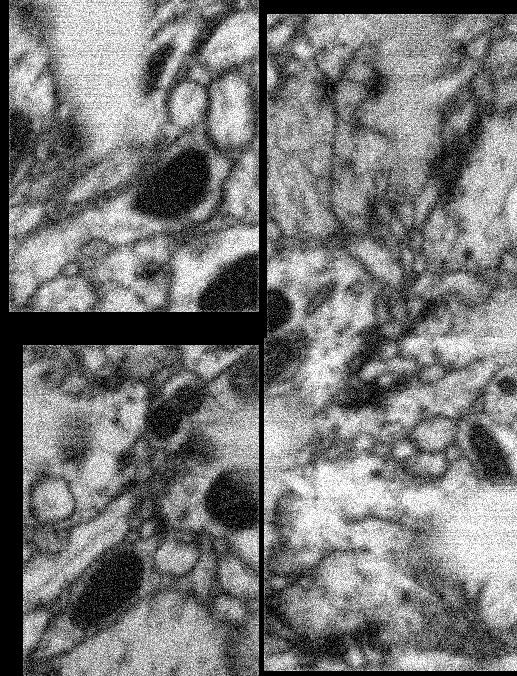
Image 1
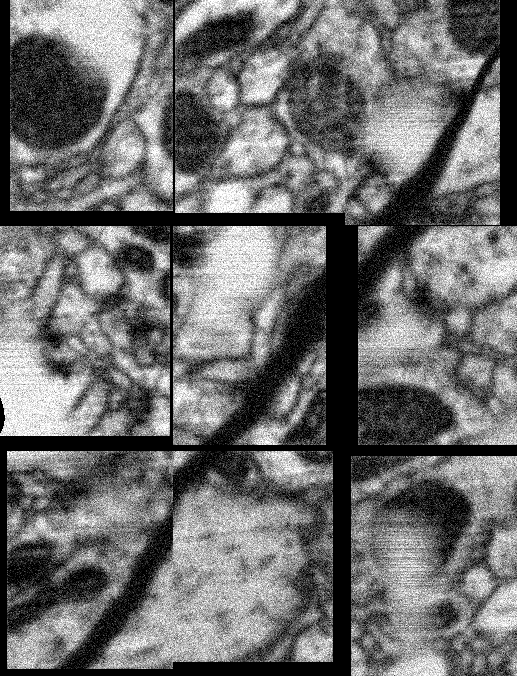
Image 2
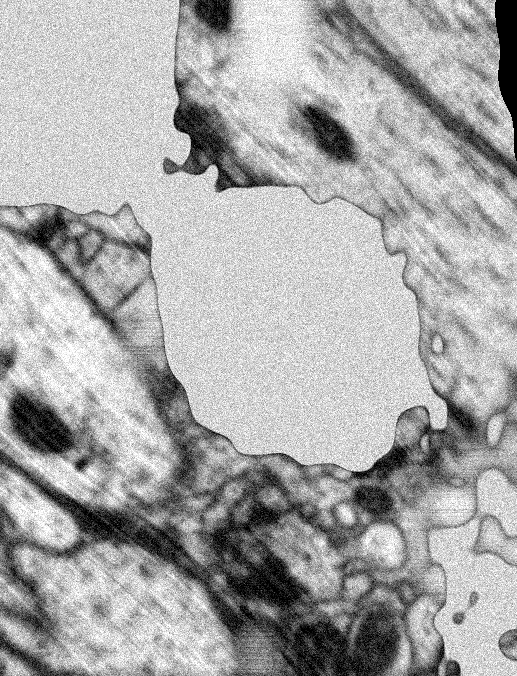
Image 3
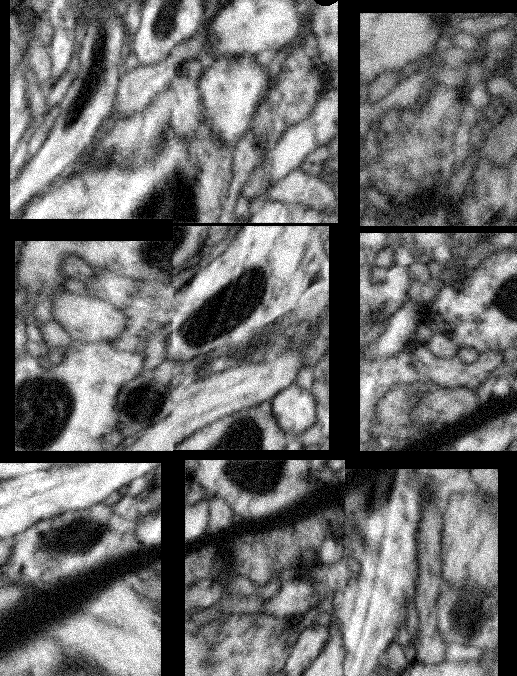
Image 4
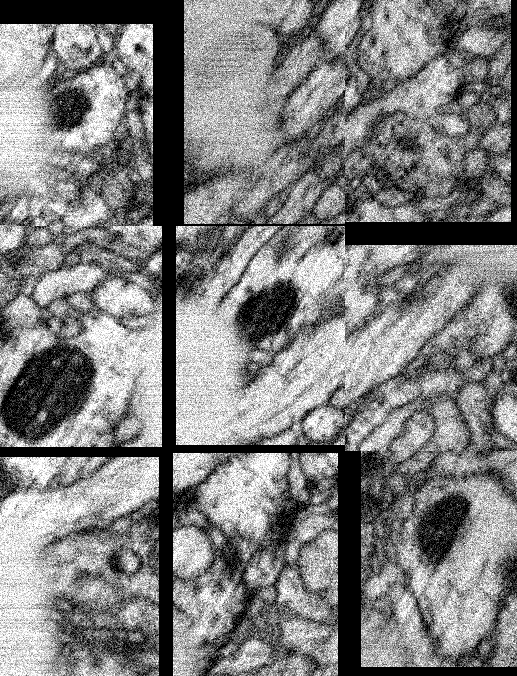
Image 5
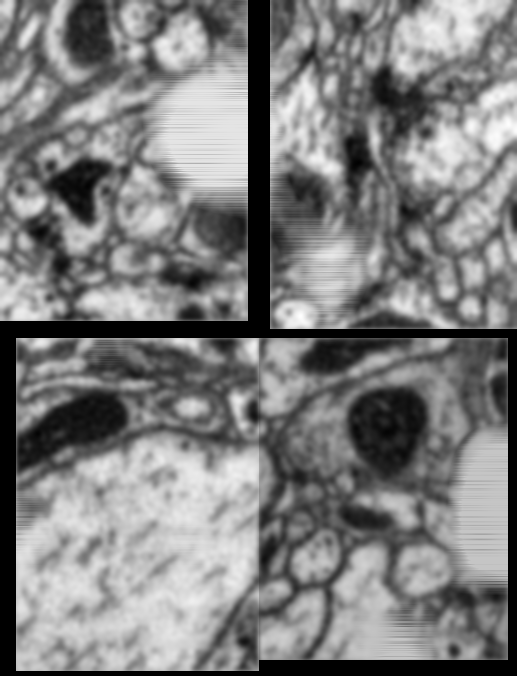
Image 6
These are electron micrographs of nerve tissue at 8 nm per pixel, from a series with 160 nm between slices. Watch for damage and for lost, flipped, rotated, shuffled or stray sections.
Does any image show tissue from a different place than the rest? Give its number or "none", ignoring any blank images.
3

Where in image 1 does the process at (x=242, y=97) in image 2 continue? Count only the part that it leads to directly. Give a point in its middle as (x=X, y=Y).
(x=241, y=37)

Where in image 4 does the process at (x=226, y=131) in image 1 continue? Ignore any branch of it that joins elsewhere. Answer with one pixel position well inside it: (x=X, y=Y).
(x=227, y=98)

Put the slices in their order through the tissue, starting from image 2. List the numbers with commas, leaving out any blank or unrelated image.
2, 6, 1, 4, 5

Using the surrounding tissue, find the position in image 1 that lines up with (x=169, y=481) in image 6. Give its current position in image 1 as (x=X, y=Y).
(x=160, y=626)

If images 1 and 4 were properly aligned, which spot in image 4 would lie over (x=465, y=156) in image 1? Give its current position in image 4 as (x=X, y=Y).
(x=473, y=178)

